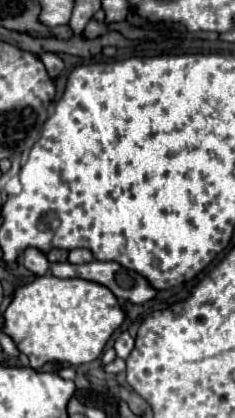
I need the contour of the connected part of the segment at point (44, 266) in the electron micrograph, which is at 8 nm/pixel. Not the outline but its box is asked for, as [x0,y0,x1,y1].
[22,248,48,276]

